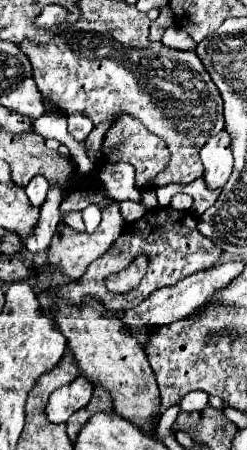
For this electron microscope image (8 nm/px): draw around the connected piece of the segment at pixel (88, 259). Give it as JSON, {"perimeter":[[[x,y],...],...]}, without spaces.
{"perimeter":[[[114,201],[108,209],[102,209],[102,223],[100,227],[96,229],[96,233],[88,235],[88,233],[76,233],[74,229],[70,227],[64,227],[62,223],[58,225],[54,237],[52,237],[52,243],[48,247],[48,267],[54,269],[54,271],[62,271],[64,275],[68,277],[82,277],[86,273],[86,267],[98,259],[100,255],[104,255],[110,245],[120,237],[120,231],[124,227],[124,221],[122,221],[122,215],[120,215],[120,207],[118,203]]]}

